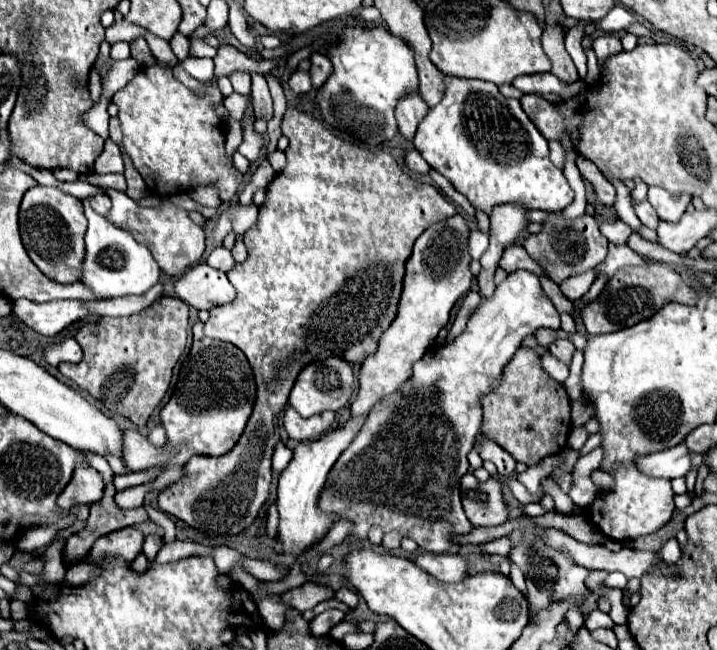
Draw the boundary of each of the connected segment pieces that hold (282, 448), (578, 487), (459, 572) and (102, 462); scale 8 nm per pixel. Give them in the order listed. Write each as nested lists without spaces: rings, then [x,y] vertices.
[[[278,443],[276,451],[274,451],[274,457],[272,457],[272,469],[280,473],[280,471],[286,469],[286,465],[290,461],[292,461],[292,451],[284,443]]]
[[[596,447],[592,453],[588,453],[586,457],[580,457],[576,467],[574,467],[574,481],[572,481],[572,489],[568,491],[568,497],[578,505],[578,507],[588,507],[594,499],[596,499],[596,485],[590,479],[590,473],[594,469],[600,467],[602,461],[602,449]]]
[[[420,553],[414,563],[424,569],[428,575],[432,575],[438,581],[462,581],[468,573],[468,563],[460,555],[448,555],[448,553]]]
[[[83,451],[83,455],[88,464],[101,474],[105,485],[113,479],[114,473],[104,457],[86,451]]]

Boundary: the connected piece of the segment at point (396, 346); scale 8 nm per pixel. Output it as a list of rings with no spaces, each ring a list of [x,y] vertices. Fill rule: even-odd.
[[[454,215],[440,223],[434,223],[416,243],[410,259],[406,261],[404,289],[398,303],[398,315],[392,327],[382,333],[378,351],[368,355],[360,369],[360,391],[356,401],[350,405],[352,417],[366,415],[374,403],[384,395],[392,393],[412,375],[414,361],[422,359],[430,341],[436,341],[440,329],[446,327],[454,303],[470,289],[470,253],[468,253],[470,227],[462,215]]]

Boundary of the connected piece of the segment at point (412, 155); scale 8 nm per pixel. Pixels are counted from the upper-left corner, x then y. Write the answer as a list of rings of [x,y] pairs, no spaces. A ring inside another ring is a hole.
[[[412,149],[412,151],[406,155],[406,165],[408,165],[414,173],[418,173],[418,175],[424,175],[424,173],[430,171],[430,165],[418,155],[416,149]]]

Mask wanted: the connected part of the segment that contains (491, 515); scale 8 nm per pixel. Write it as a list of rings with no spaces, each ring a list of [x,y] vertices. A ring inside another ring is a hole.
[[[466,473],[460,481],[460,493],[462,493],[462,505],[466,511],[466,517],[470,519],[474,527],[494,527],[494,525],[502,525],[508,521],[510,505],[504,499],[502,485],[498,479],[490,477],[486,483],[480,483],[472,473]]]

